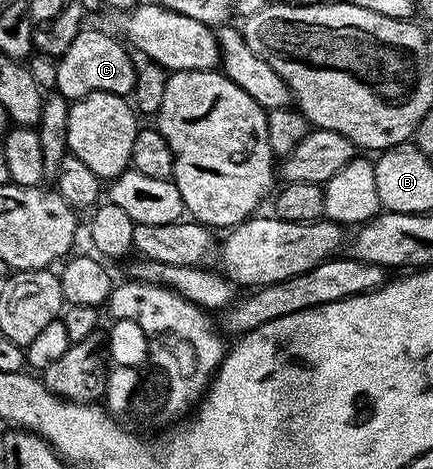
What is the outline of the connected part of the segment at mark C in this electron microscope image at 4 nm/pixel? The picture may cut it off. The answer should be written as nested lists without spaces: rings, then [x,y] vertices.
[[[82,29],[75,37],[75,41],[71,41],[68,49],[56,60],[56,94],[70,101],[85,98],[91,93],[132,96],[137,76],[137,63],[132,59],[134,56],[130,48],[120,38],[117,39],[112,39],[105,31]]]

